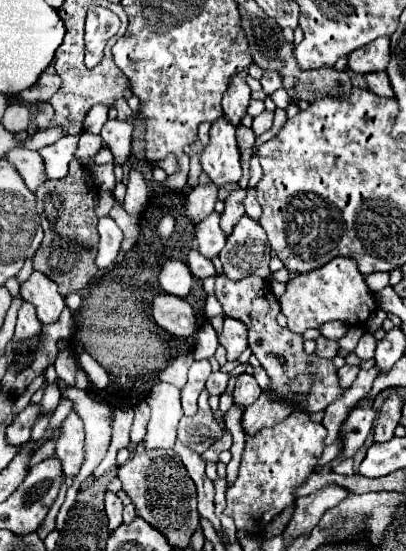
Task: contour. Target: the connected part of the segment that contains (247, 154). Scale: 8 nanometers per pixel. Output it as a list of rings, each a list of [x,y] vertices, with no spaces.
[[[240,125],[238,131],[236,131],[236,137],[238,137],[238,147],[240,147],[240,163],[242,163],[242,179],[238,181],[238,185],[242,189],[248,189],[248,179],[250,179],[250,173],[248,173],[248,165],[250,165],[250,159],[252,159],[252,151],[254,151],[254,133],[250,127],[244,127]]]

